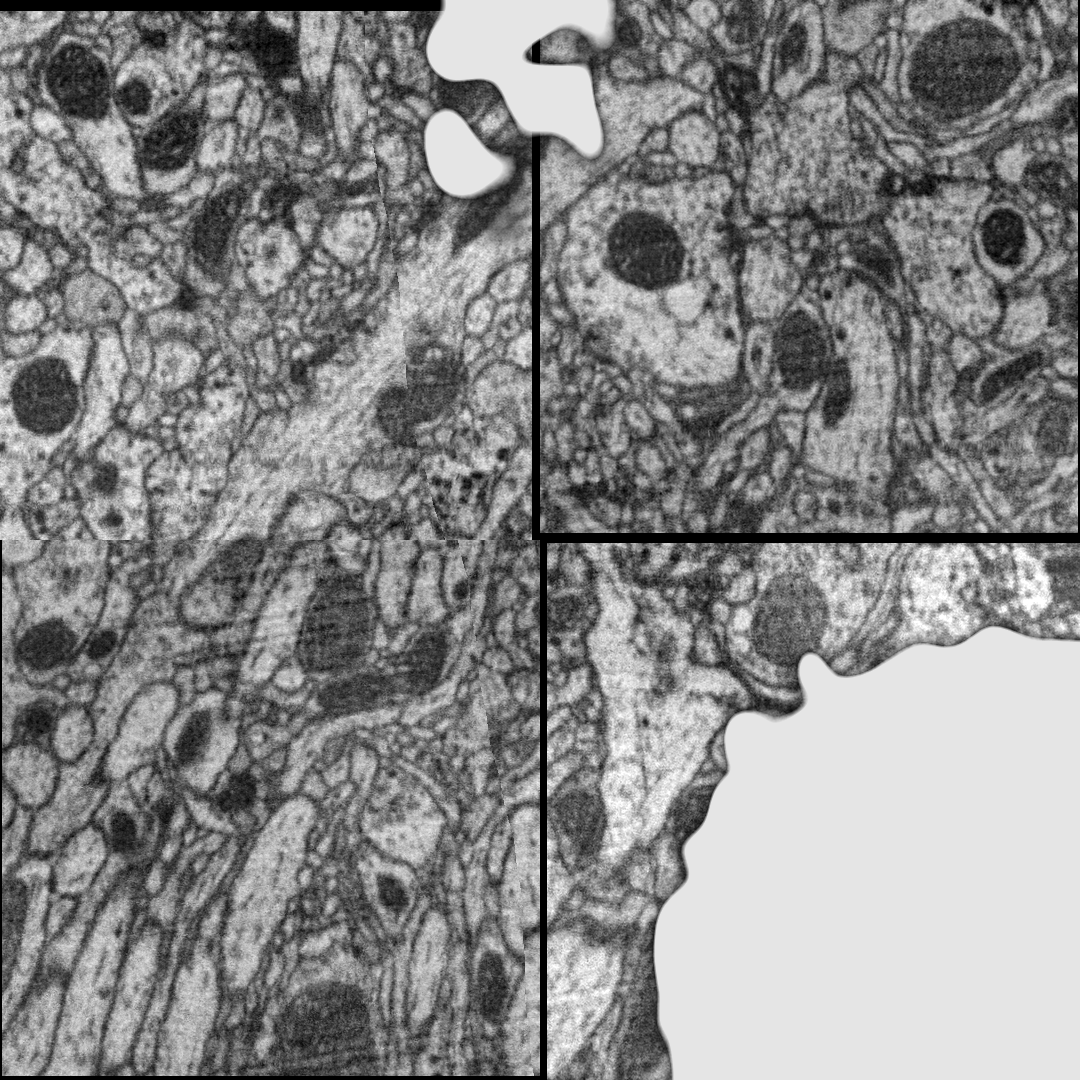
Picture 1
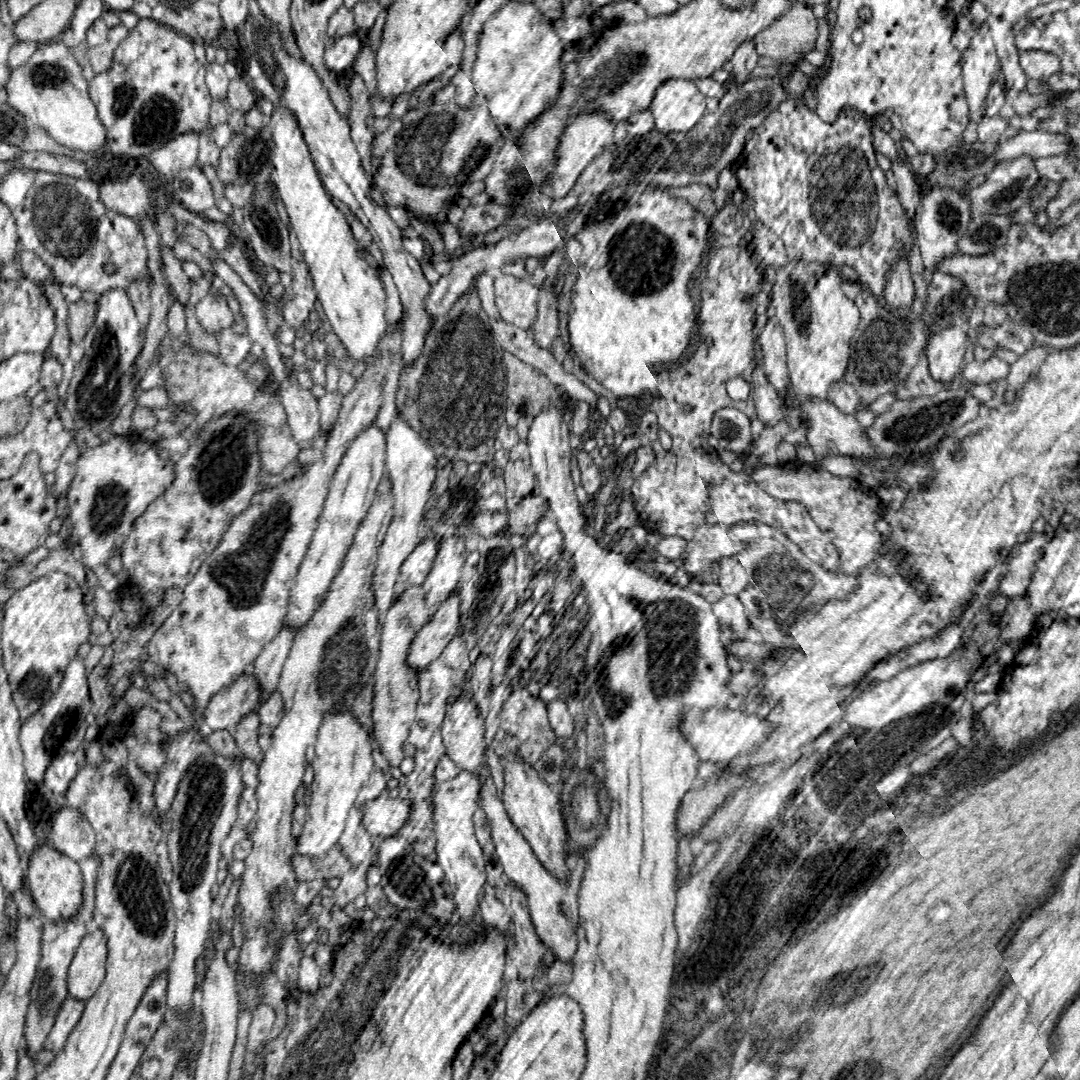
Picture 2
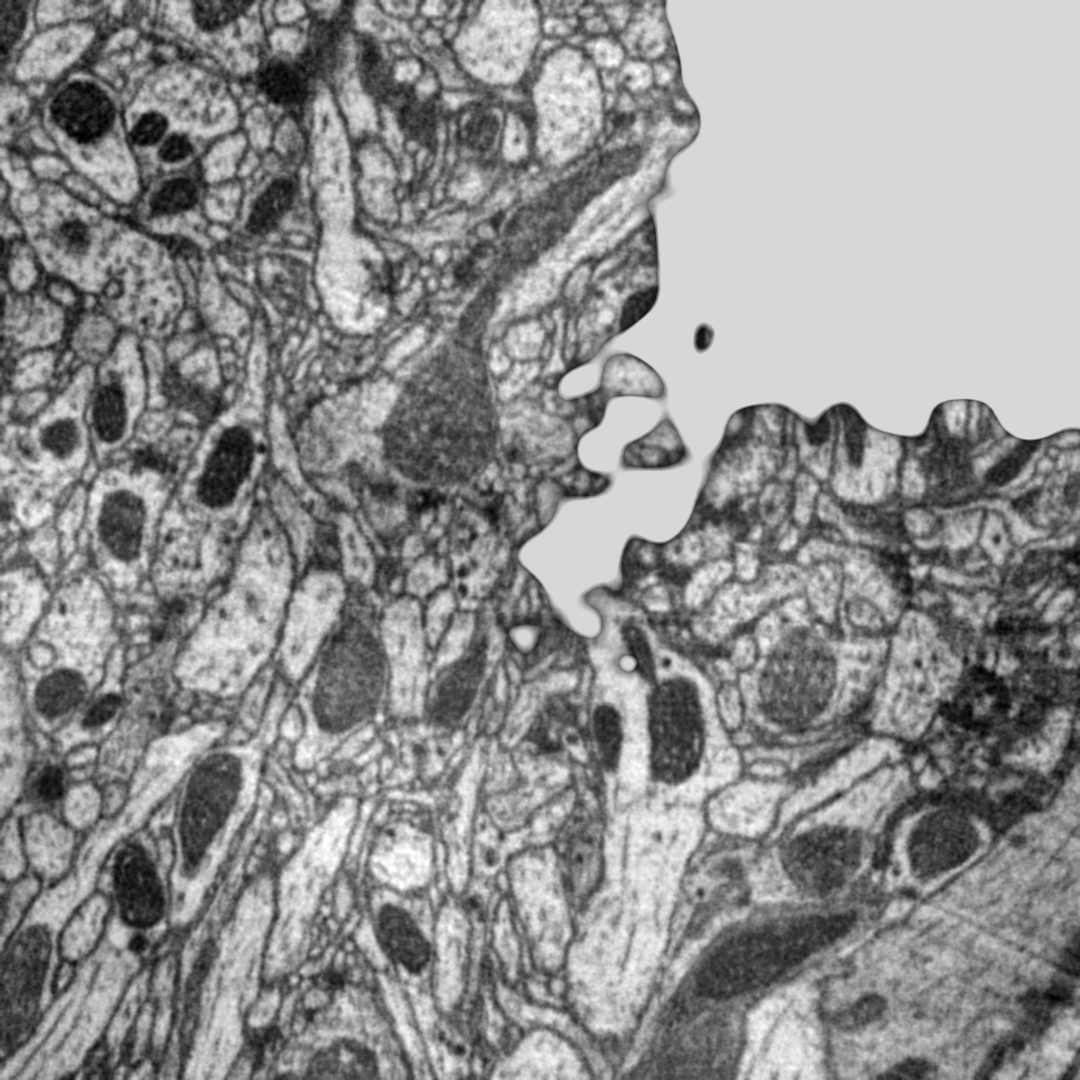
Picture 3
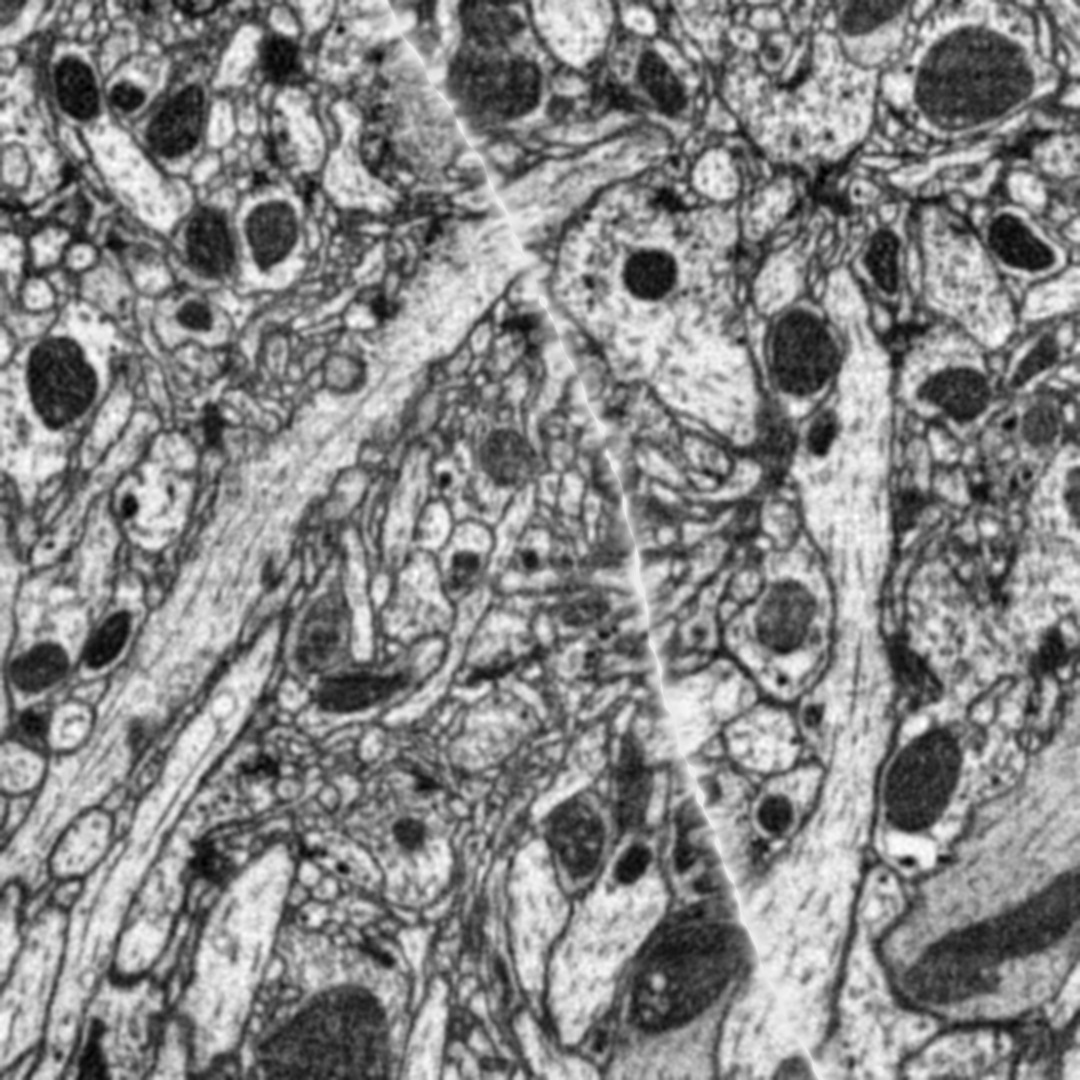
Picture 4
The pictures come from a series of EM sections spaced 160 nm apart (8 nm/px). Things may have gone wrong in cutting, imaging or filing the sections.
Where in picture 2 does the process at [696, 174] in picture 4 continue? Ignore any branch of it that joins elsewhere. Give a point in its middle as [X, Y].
[678, 106]

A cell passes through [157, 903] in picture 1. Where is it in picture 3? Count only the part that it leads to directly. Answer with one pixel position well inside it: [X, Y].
[143, 1026]

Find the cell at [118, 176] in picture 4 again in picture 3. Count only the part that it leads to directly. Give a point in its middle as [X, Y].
[84, 114]

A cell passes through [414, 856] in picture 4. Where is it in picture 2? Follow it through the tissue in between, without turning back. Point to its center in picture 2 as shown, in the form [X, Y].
[384, 817]

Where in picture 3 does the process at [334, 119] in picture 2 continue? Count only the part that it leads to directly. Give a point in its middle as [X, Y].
[380, 176]

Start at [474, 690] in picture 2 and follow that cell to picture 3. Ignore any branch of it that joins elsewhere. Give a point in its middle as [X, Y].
[457, 822]

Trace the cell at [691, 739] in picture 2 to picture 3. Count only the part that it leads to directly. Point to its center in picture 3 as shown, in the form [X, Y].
[748, 810]

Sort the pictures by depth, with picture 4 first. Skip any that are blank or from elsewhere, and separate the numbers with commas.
4, 1, 3, 2

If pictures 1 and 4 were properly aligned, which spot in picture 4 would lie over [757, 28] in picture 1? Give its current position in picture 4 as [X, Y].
[778, 52]

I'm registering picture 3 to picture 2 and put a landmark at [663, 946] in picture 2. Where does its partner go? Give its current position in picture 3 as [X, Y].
[646, 983]

